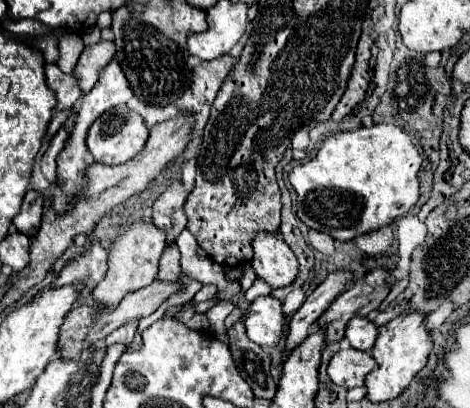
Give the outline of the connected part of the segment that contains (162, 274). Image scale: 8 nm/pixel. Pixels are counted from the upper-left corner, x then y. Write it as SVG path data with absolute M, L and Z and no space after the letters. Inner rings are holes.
M172 243L172 245L168 245L166 251L162 253L160 269L158 269L156 279L158 279L158 281L172 283L172 281L178 281L180 271L182 271L182 269L180 269L180 255L178 255L178 247L176 247L176 243Z

